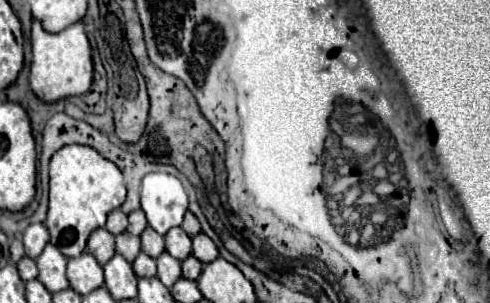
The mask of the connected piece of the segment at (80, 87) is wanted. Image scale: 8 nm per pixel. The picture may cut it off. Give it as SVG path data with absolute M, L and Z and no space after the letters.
M33 21L31 43L33 43L33 63L29 87L41 101L59 101L89 91L93 81L93 61L91 61L91 45L81 21L73 23L61 33L47 33L39 21Z

